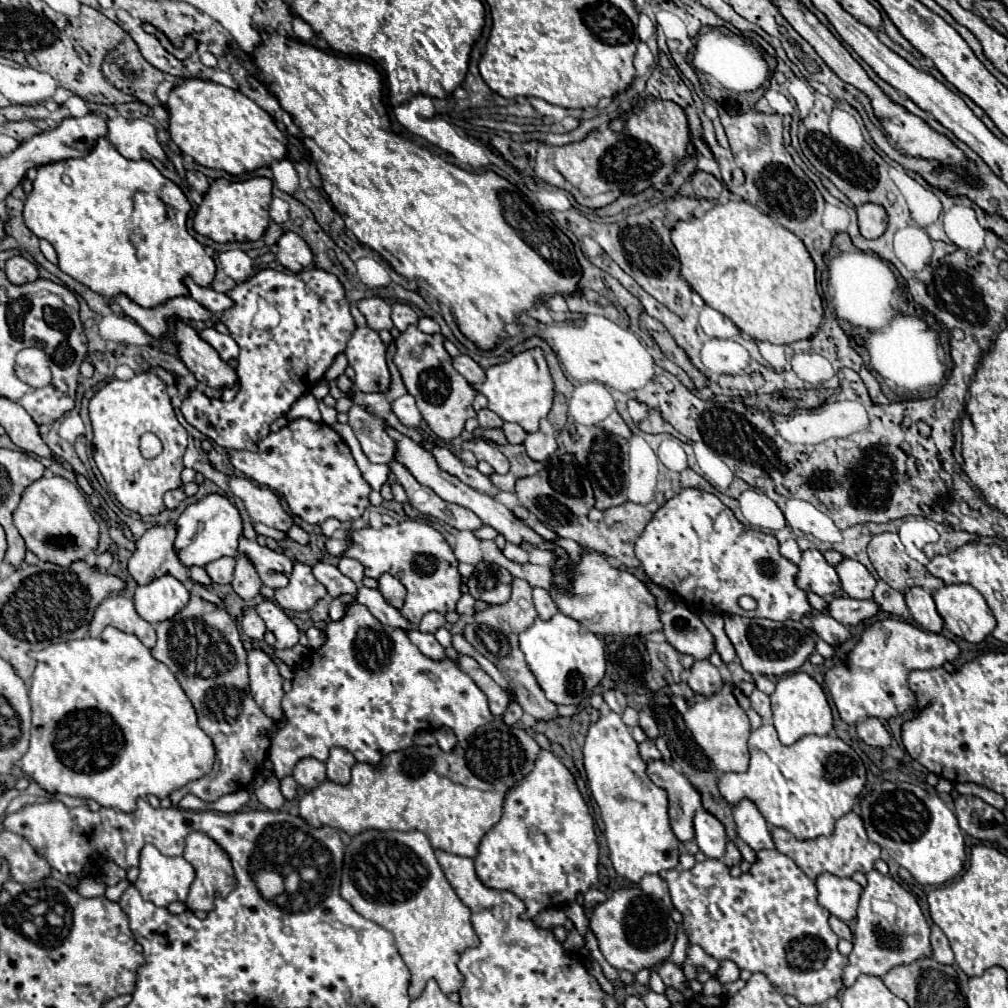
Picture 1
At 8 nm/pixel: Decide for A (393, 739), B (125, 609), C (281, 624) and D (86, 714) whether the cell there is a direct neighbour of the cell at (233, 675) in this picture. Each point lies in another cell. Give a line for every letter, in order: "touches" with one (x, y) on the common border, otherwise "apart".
A: touches (274, 734)
B: touches (156, 636)
C: apart
D: touches (197, 720)

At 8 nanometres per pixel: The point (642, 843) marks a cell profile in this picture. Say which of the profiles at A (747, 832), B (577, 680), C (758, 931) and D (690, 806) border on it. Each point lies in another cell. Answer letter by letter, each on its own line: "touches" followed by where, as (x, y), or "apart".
A: apart
B: apart
C: touches (669, 869)
D: touches (667, 801)

